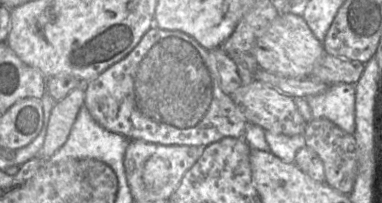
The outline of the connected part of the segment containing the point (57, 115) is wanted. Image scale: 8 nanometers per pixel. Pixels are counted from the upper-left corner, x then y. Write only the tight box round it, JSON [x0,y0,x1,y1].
[37,86,85,159]

